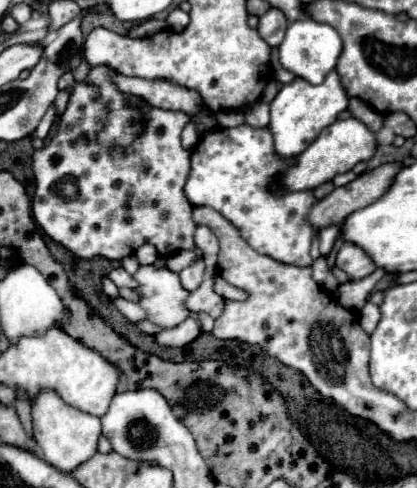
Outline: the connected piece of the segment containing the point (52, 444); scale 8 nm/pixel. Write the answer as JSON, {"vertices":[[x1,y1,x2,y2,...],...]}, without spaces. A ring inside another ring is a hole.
{"vertices":[[42,389,32,401,32,423,34,423,34,439,40,447,42,459,54,465,58,471,74,471,78,465,88,461,96,453,98,437,100,437,100,419,66,405,58,393,52,389]]}

